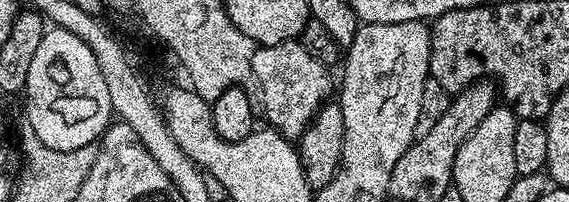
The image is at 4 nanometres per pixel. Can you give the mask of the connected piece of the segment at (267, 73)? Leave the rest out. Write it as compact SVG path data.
M297 41L282 43L281 45L269 45L268 47L256 46L251 73L254 86L256 88L259 86L257 103L261 108L262 118L264 115L271 122L268 123L270 130L279 131L292 141L298 140L299 136L303 134L308 123L315 115L317 108L330 96L327 94L330 91L332 94L333 91L333 83L331 87L332 72L325 65L321 65L321 61L316 61L315 58L309 57L309 53L305 53L305 49Z

